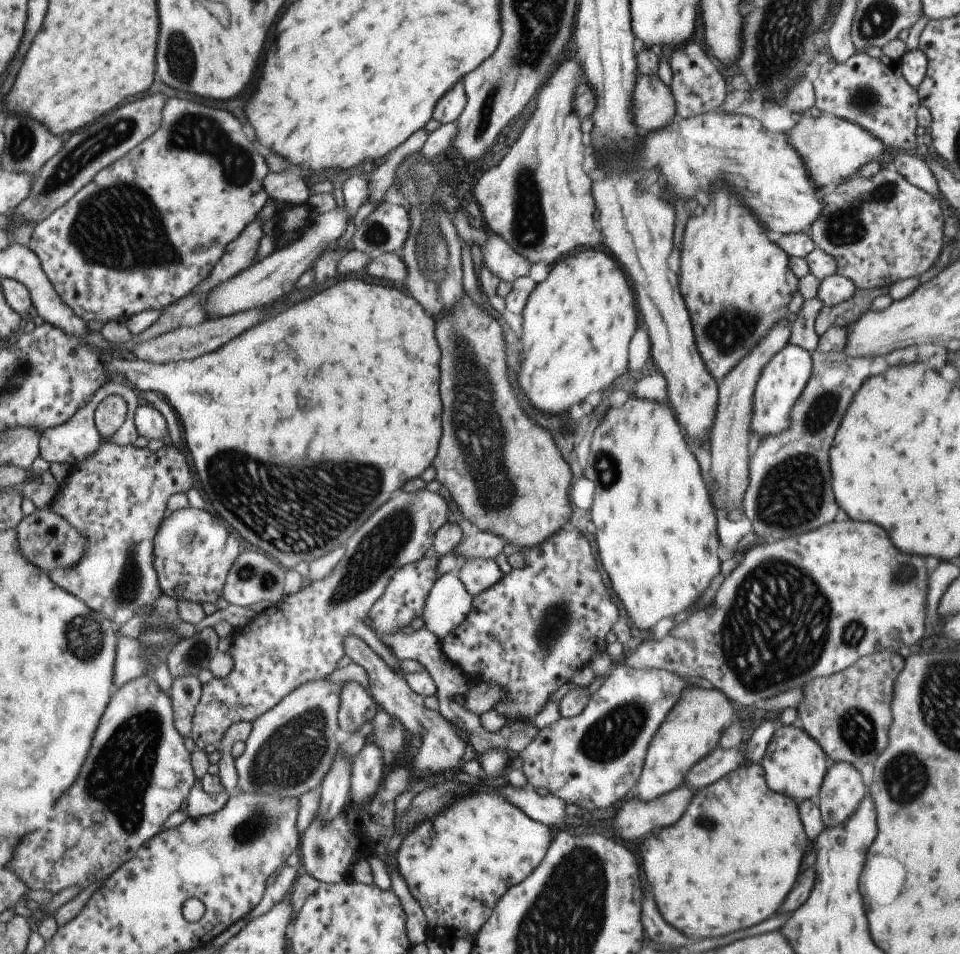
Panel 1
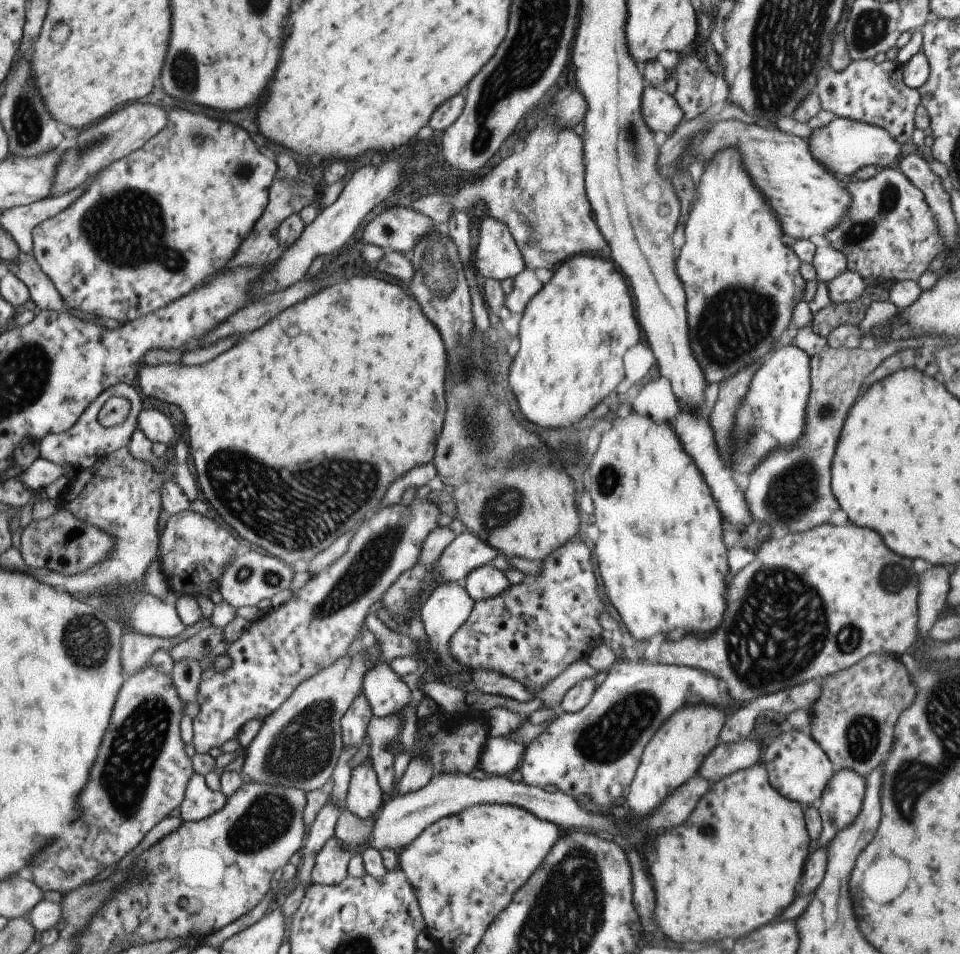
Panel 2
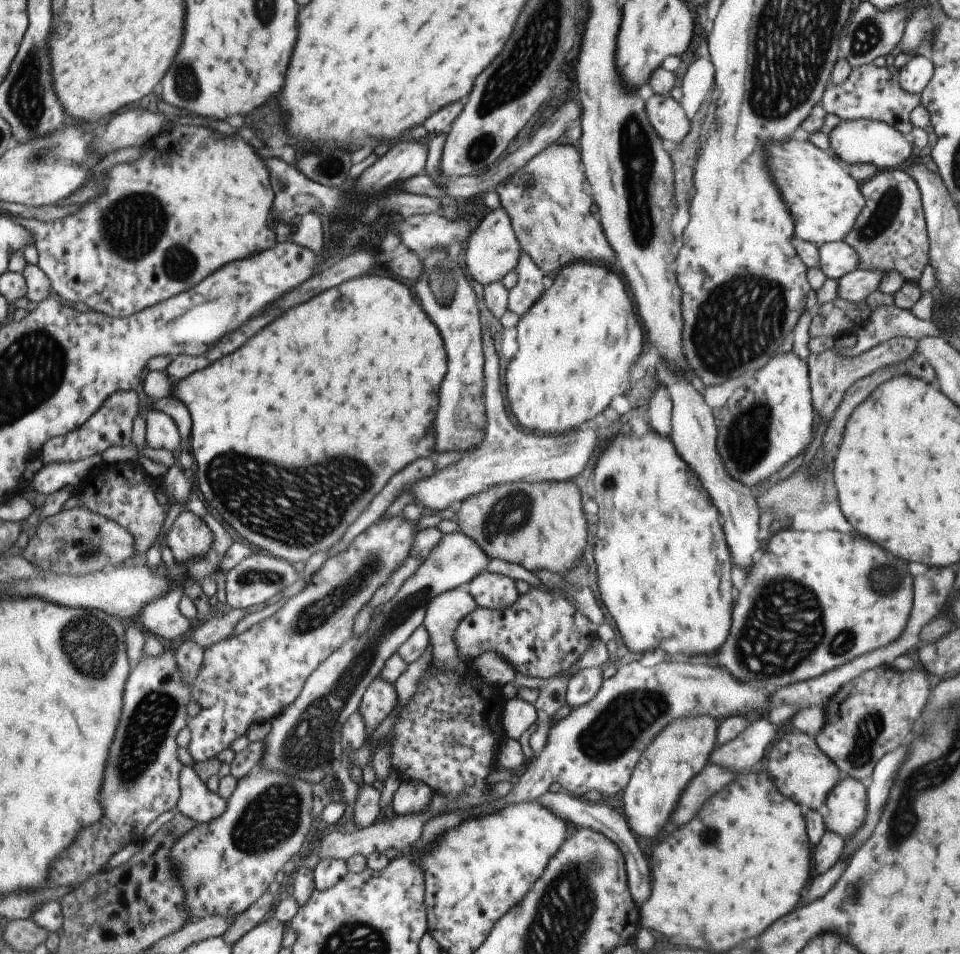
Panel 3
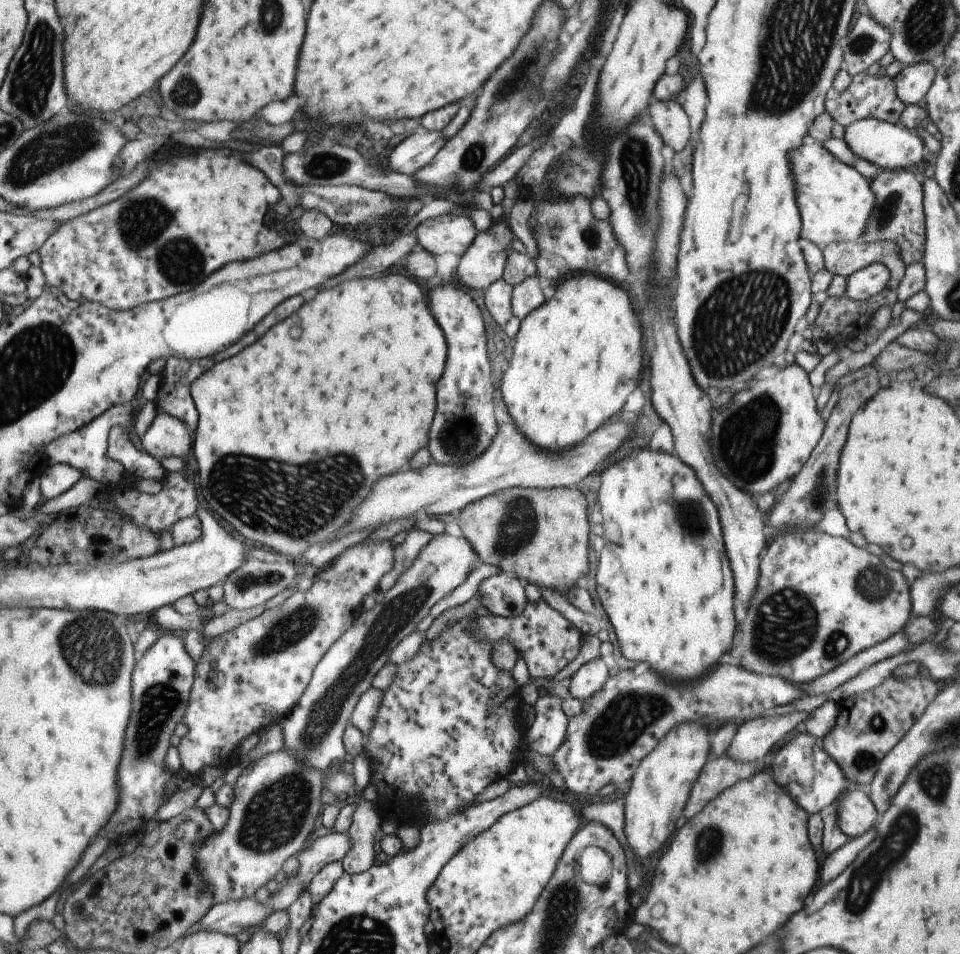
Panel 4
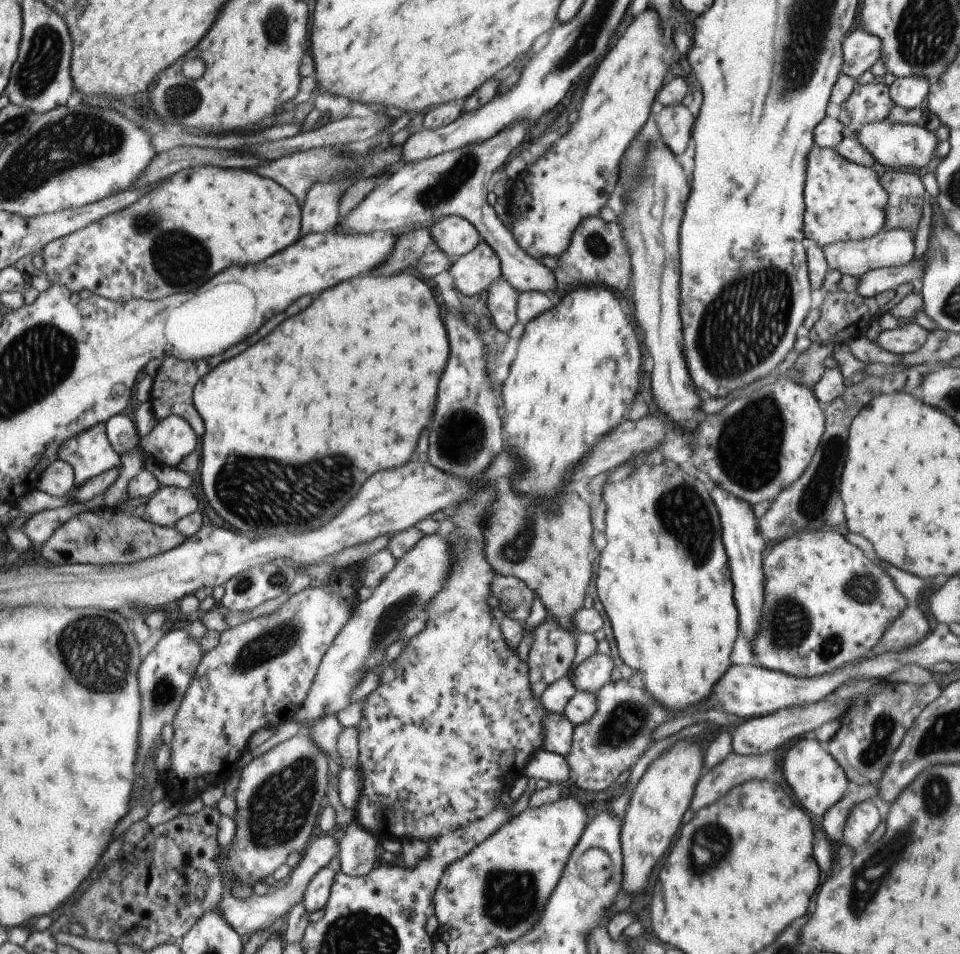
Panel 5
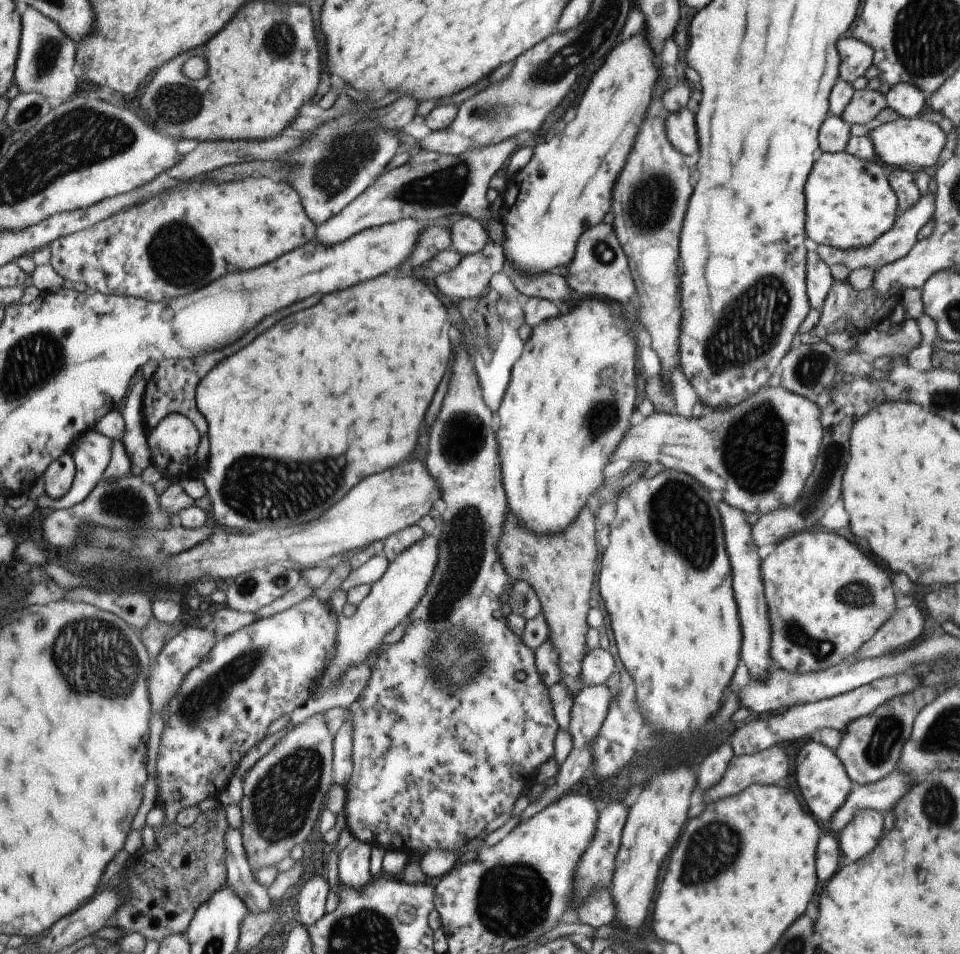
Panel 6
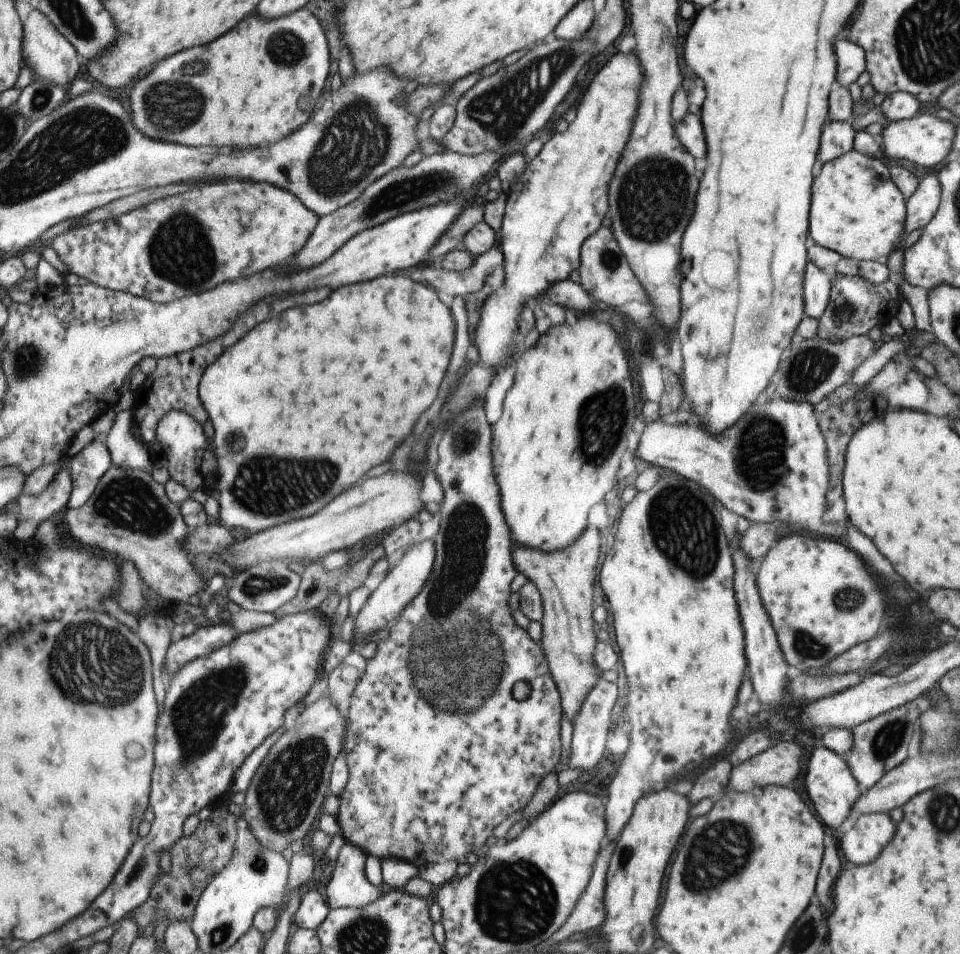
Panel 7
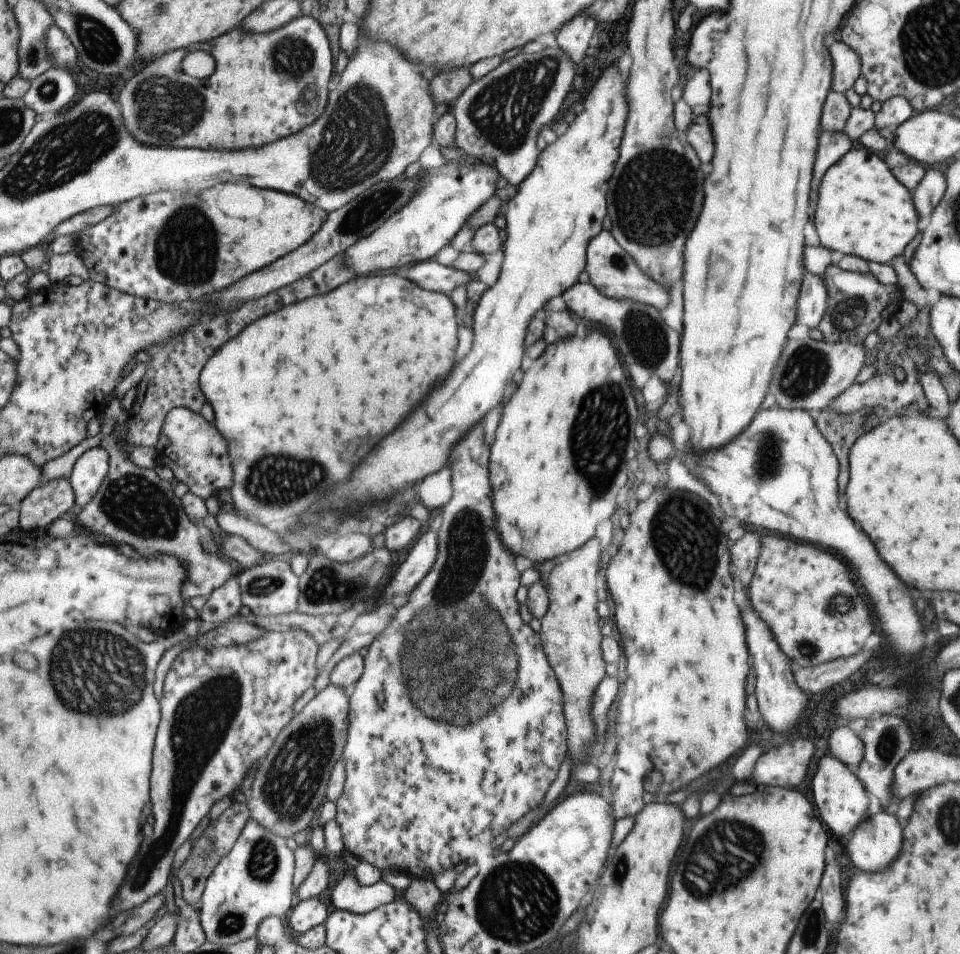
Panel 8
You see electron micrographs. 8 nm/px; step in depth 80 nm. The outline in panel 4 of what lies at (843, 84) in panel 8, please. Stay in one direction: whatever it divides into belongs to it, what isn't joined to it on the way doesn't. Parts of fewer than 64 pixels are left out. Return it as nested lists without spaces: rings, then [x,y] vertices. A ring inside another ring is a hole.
[[[867,13],[857,16],[841,44],[843,68],[851,77],[867,70],[889,50],[891,37],[891,31]]]

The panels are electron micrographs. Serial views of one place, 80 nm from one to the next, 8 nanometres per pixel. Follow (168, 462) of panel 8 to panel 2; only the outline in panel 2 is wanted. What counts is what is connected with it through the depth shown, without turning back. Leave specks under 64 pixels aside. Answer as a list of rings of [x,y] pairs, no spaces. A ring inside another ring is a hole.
[[[142,408],[136,416],[136,422],[136,428],[152,443],[160,442],[168,447],[177,439],[171,420],[155,408]]]

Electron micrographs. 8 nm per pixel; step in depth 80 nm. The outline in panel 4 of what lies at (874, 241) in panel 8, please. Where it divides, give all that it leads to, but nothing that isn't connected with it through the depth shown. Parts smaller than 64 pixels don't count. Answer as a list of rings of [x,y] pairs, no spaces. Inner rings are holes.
[[[817,141],[809,146],[799,146],[799,150],[791,154],[789,168],[793,170],[791,176],[795,178],[793,186],[799,206],[799,238],[812,242],[820,249],[832,242],[861,240],[874,206],[869,181],[853,167],[831,156]]]

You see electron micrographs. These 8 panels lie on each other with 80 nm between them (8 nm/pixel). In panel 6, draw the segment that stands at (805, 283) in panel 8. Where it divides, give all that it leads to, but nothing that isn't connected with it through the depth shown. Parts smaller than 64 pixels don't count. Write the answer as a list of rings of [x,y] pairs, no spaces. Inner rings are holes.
[[[813,250],[806,251],[805,261],[806,295],[810,306],[819,310],[828,290],[832,286],[832,274]]]

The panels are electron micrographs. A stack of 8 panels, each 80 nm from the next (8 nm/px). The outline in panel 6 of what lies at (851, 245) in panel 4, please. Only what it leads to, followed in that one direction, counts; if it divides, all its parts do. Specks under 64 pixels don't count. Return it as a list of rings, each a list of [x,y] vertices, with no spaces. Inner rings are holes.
[[[927,191],[927,195],[921,197],[920,200],[902,214],[899,214],[893,221],[892,227],[878,236],[870,245],[866,247],[855,247],[854,249],[843,250],[837,247],[827,245],[817,245],[815,252],[817,256],[828,266],[843,265],[846,266],[850,271],[855,269],[878,269],[879,267],[891,264],[900,258],[903,258],[908,250],[913,248],[913,245],[918,241],[917,232],[921,230],[921,227],[929,220],[934,210],[934,198]]]

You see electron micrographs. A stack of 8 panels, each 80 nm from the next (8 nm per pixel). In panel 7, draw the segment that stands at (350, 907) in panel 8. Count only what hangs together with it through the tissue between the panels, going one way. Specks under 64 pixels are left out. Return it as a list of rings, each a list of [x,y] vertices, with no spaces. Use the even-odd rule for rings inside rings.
[[[343,842],[336,849],[335,865],[325,886],[328,910],[339,907],[362,907],[382,892],[371,886],[364,873],[366,854],[357,846]]]

